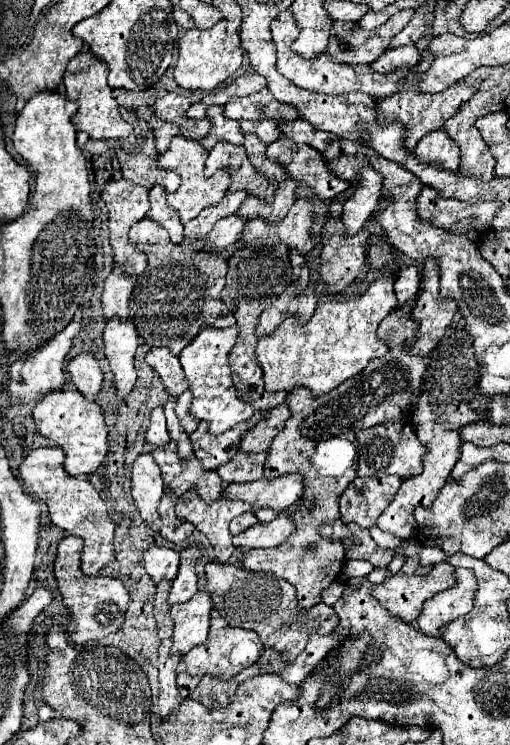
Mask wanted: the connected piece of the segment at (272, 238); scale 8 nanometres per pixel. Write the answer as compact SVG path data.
M299 198L281 222L267 222L263 218L253 218L243 230L243 240L249 246L283 242L289 248L297 248L307 254L313 248L313 202L309 198Z

